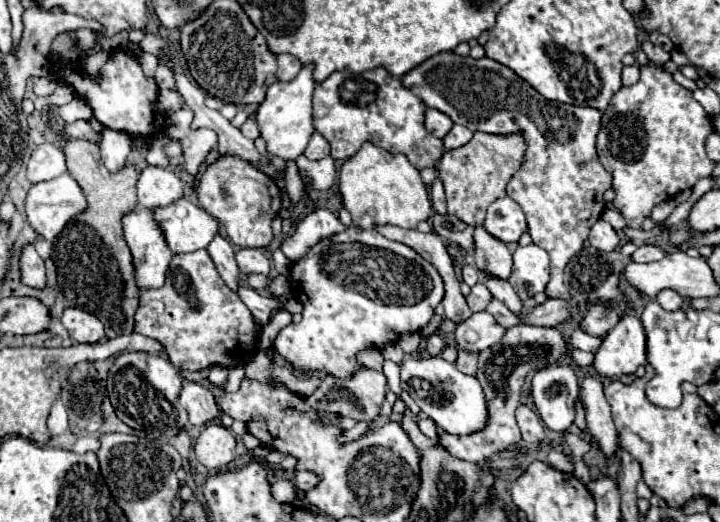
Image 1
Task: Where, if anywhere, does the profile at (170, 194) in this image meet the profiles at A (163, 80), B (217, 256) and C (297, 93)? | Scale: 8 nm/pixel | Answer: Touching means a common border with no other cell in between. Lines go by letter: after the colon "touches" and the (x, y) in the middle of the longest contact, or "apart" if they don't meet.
A: apart
B: apart
C: apart

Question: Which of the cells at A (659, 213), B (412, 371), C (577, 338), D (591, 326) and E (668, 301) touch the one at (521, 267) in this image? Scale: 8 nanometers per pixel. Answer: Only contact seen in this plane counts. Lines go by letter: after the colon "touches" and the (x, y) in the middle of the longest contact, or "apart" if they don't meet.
A: apart
B: apart
C: apart
D: apart
E: apart

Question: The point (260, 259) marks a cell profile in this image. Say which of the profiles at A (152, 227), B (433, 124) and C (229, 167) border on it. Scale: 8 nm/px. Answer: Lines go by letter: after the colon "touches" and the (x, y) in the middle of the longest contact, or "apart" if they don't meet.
A: apart
B: apart
C: touches (250, 247)

